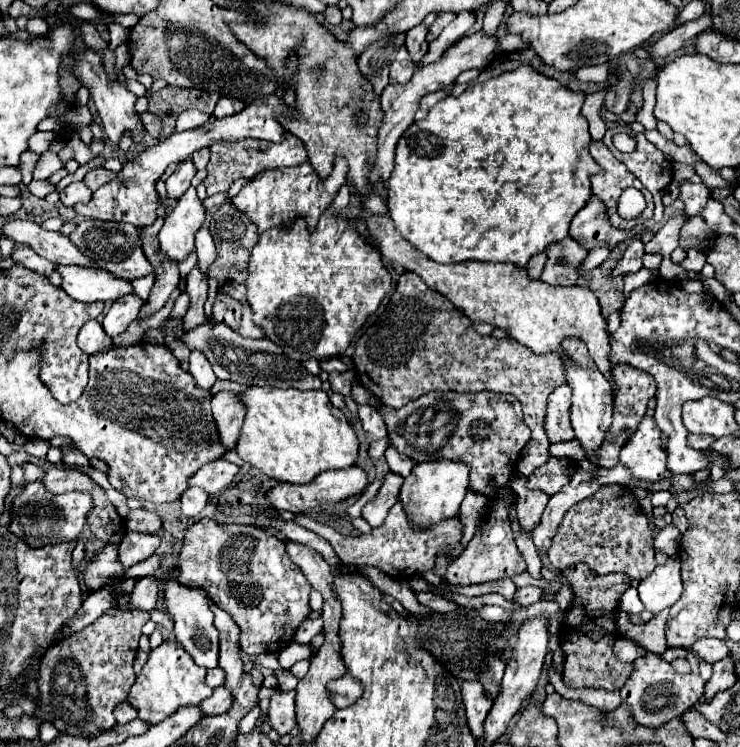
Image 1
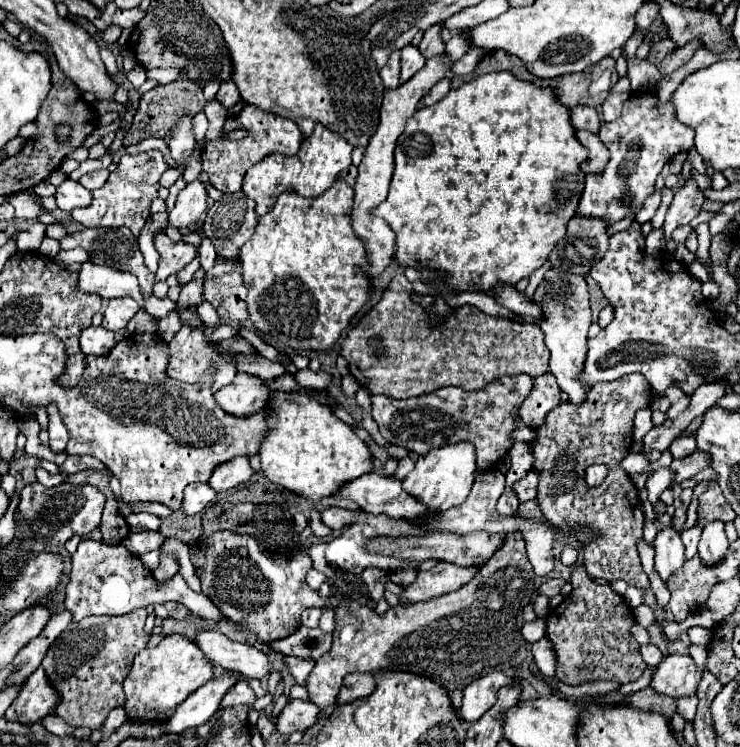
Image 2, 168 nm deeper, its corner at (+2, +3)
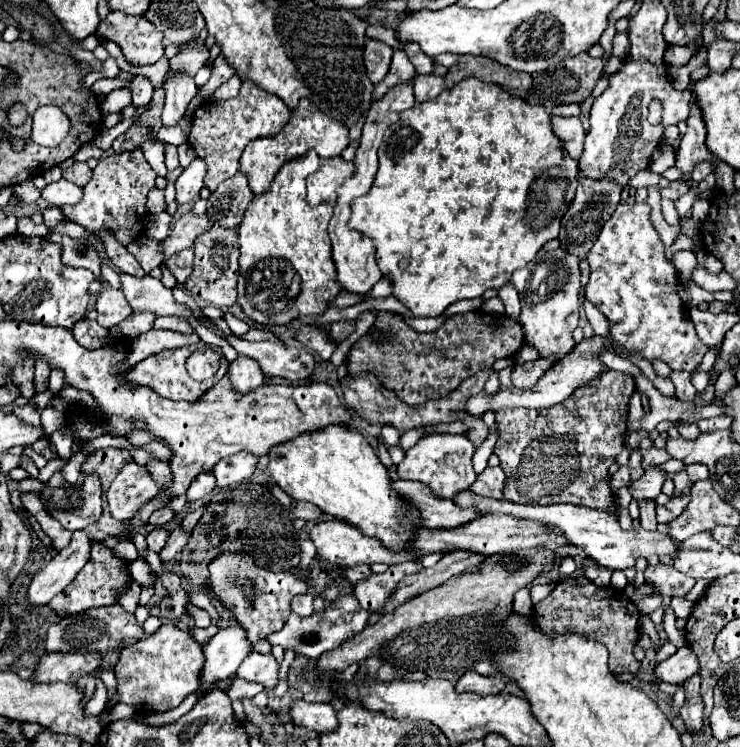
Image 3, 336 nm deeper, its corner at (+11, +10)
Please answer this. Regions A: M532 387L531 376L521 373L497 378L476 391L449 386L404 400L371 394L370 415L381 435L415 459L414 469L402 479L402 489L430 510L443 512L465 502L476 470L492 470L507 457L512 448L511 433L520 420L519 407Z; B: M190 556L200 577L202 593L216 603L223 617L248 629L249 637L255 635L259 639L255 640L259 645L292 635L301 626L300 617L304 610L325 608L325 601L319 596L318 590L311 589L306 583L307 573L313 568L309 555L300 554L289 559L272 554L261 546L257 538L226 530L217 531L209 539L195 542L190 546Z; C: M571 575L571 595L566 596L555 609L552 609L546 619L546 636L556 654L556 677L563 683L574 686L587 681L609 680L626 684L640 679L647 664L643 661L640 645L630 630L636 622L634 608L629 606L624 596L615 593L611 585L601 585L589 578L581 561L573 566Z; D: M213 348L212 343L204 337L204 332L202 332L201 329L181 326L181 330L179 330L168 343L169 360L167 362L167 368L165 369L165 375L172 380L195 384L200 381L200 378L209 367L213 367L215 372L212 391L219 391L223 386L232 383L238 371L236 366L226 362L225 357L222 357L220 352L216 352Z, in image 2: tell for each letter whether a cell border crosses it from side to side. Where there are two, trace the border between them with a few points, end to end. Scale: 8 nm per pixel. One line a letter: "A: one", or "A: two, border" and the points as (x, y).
A: two, border (415, 459), (430, 448), (467, 441), (475, 451), (475, 464), (478, 469)
B: one
C: one
D: one

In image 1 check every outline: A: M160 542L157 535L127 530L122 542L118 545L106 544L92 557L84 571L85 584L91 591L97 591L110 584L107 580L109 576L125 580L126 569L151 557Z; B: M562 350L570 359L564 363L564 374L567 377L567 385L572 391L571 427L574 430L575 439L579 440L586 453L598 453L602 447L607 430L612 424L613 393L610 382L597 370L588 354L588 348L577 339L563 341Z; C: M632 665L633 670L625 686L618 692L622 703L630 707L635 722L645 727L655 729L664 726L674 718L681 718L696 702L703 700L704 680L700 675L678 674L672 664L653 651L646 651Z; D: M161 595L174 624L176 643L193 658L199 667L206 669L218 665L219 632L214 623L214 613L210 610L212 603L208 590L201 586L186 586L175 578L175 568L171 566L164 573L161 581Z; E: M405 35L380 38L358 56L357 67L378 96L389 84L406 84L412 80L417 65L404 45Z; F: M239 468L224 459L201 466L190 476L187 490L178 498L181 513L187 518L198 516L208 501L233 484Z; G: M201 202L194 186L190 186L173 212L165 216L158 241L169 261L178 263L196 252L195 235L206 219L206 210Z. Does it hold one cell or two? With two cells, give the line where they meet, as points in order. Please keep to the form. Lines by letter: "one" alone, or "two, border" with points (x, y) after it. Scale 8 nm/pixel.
A: two, border (118, 545), (117, 559), (125, 569)
B: one
C: one
D: one
E: two, border (403, 45), (397, 50), (394, 59), (389, 64), (388, 80), (390, 83)
F: two, border (188, 487), (200, 487), (211, 498)
G: one

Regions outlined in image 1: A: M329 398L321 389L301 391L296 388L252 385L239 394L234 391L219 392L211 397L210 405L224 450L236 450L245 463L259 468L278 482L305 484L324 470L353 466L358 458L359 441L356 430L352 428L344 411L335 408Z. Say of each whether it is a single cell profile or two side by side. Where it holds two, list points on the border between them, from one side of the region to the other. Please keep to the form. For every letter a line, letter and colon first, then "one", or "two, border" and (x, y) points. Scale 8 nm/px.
A: two, border (237, 394), (238, 400), (244, 408), (244, 414), (234, 449)

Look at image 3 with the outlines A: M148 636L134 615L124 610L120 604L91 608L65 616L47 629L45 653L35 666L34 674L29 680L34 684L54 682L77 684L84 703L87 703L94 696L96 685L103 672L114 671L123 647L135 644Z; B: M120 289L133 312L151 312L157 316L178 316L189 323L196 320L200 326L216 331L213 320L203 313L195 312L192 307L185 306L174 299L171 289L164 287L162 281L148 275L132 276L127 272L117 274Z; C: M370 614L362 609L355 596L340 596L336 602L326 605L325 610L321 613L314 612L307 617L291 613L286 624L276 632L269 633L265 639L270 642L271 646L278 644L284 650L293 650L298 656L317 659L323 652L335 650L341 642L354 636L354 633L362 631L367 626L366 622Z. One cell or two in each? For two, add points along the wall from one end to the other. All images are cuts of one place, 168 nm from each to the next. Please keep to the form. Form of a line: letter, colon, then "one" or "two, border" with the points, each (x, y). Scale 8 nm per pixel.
A: two, border (45, 653), (96, 653), (100, 657), (100, 662), (77, 683)
B: one
C: one

